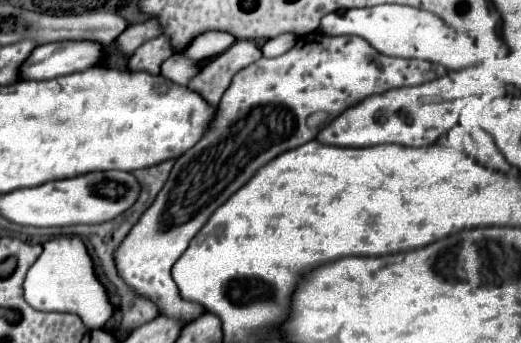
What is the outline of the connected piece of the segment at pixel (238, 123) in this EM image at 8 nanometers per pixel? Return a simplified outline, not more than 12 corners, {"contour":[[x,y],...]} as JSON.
{"contour":[[355,35],[233,77],[113,261],[183,325],[171,269],[259,167],[373,93],[445,73]]}

